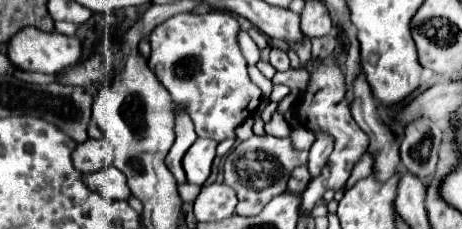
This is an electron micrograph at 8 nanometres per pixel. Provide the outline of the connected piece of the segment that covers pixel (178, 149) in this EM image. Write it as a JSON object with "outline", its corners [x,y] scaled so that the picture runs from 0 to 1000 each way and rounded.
{"outline":[[[383,454],[374,498],[379,498],[379,620],[374,620],[374,638],[357,690],[357,716],[370,742],[370,760],[379,769],[383,803],[392,803],[392,795],[400,795],[392,690],[400,681],[409,638],[426,611],[426,585],[418,568],[418,533],[405,507],[405,472],[396,472],[396,454]]]}

